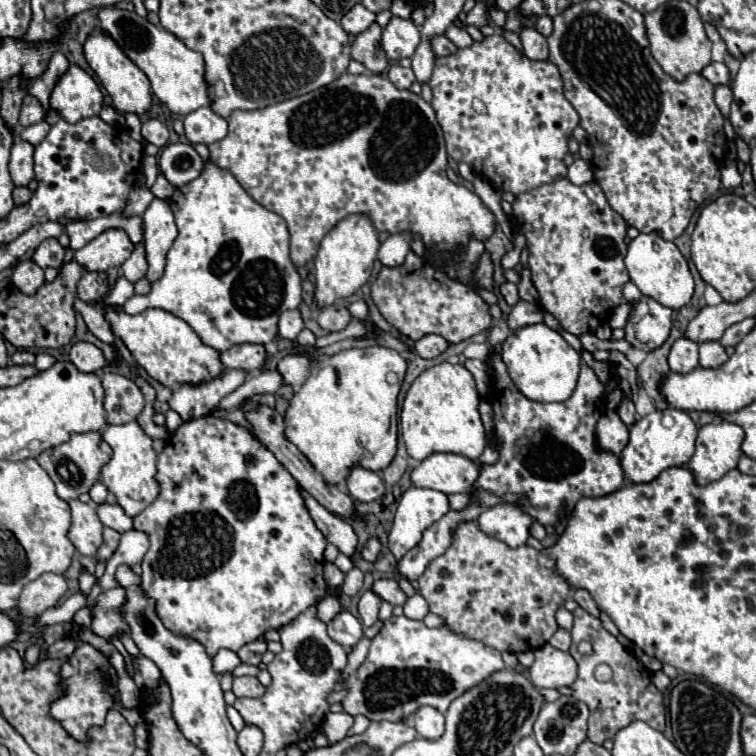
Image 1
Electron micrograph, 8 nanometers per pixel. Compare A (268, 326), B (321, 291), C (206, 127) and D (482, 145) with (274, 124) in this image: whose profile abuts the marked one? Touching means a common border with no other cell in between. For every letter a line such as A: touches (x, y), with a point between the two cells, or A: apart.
A: touches (261, 206)
B: touches (339, 222)
C: touches (224, 136)
D: touches (441, 130)

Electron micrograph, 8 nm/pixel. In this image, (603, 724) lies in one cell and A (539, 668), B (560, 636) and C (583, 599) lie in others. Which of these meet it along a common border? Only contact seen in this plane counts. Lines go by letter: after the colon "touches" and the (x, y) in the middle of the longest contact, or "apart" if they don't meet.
A: touches (576, 667)
B: touches (570, 641)
C: touches (587, 611)

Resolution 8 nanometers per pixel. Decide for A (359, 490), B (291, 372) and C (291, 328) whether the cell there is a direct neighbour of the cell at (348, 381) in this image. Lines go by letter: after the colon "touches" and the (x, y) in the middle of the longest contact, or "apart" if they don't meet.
A: touches (363, 468)
B: touches (306, 376)
C: apart

